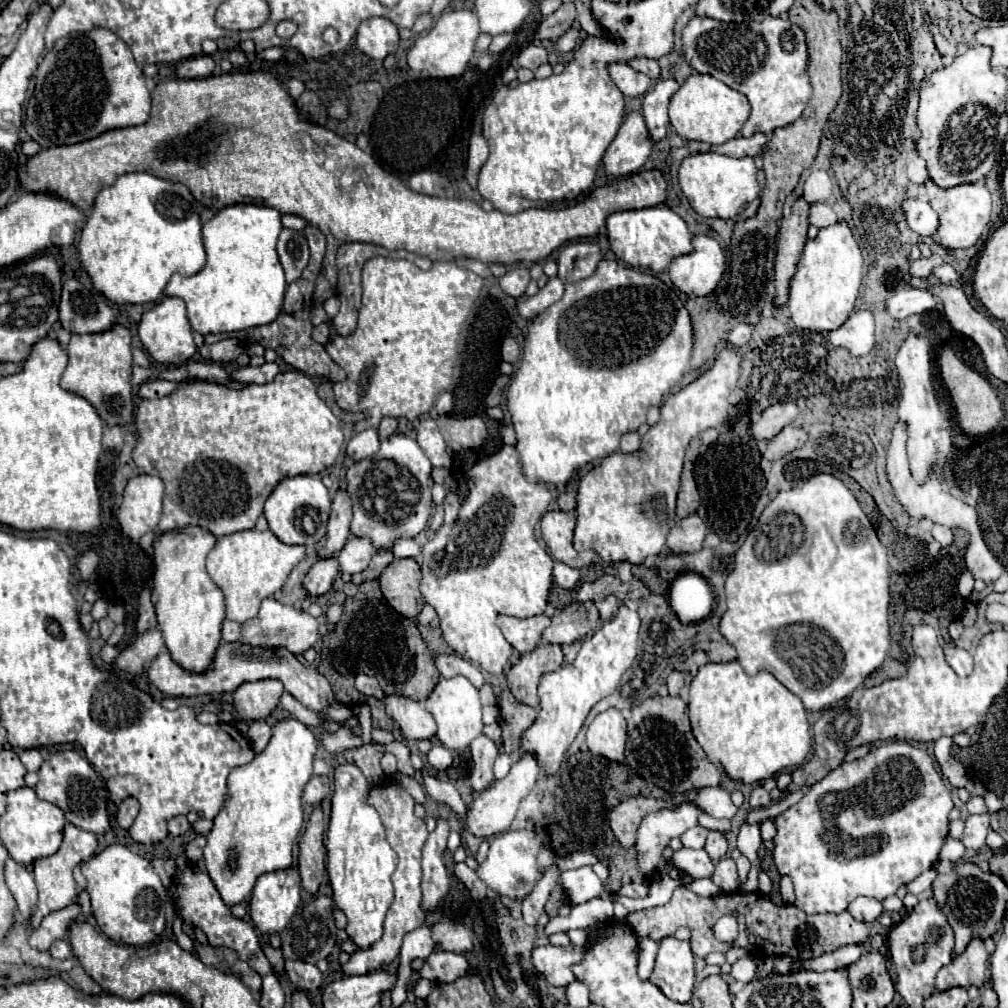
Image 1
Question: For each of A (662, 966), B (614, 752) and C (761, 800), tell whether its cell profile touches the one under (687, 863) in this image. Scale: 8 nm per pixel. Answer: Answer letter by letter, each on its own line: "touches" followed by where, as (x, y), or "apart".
A: apart
B: apart
C: apart

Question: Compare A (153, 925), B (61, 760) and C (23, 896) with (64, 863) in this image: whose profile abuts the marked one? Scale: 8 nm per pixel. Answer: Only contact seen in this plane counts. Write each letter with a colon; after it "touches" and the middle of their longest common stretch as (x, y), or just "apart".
A: touches (89, 858)
B: touches (82, 829)
C: touches (37, 894)

